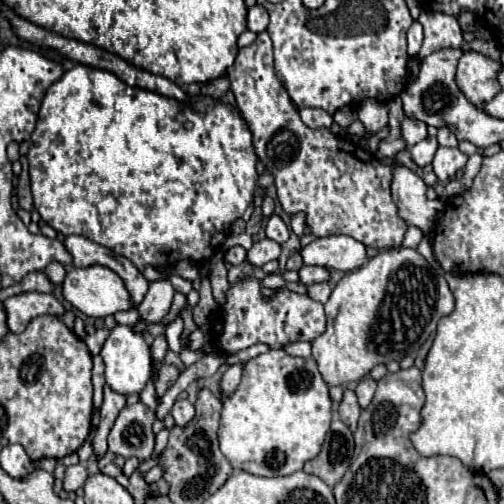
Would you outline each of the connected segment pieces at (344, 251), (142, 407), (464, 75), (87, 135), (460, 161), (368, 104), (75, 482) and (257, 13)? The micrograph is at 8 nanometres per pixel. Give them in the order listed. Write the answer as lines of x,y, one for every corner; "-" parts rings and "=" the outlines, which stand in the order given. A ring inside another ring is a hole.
329,235
311,241
301,249
301,257
305,265
355,271
367,261
367,247
349,235
=
139,401
135,405
127,405
117,415
109,431
109,451
123,455
125,459
133,455
139,459
149,459
155,445
153,421
155,411
145,403
=
465,51
457,65
457,85
473,105
483,105
485,101
493,99
501,91
501,83
497,79
499,71
501,71
499,61
493,61
491,57
485,57
483,53
477,51
=
75,65
71,71
67,71
59,81
55,81
47,89
45,99
43,99
41,109
39,109
37,127
29,139
27,159
29,159
31,193
33,193
35,209
39,211
41,219
63,235
71,235
71,233
83,235
99,245
109,247
117,255
123,255
129,261
133,261
139,271
143,271
145,265
173,267
181,259
189,259
195,263
207,261
213,253
217,253
217,249
221,247
221,243
229,235
231,223
235,219
239,219
245,213
245,209
251,205
253,191
255,191
257,177
259,177
257,169
255,169
257,155
253,151
251,133
247,129
245,119
239,115
239,111
235,107
225,105
225,103
211,99
211,97
195,97
195,109
193,109
189,105
177,103
175,99
163,97
159,93
129,87
121,79
117,79
113,73
109,73
105,69
93,69
87,65
=
439,147
433,159
433,171
439,181
449,181
455,177
459,169
463,169
469,161
469,155
457,147
=
361,101
361,105
359,105
359,119
365,125
367,133
377,133
389,121
387,105
381,103
381,101
=
77,463
77,465
73,465
73,467
67,467
67,469
65,469
65,477
63,477
63,489
65,489
67,493
77,491
77,489
83,485
85,477
87,477
85,465
=
255,5
249,9
247,13
247,27
249,31
255,31
255,33
261,33
265,31
269,25
269,13
265,13
265,9
261,9
261,5

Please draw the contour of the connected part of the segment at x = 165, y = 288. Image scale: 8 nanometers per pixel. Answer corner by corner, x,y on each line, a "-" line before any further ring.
167,279
153,281
149,285
149,291
147,291
145,299
137,307
137,311
141,313
143,321
137,323
133,329
143,333
147,329
147,325
161,321
167,315
171,303
173,303
173,295
175,295
175,291
173,291
173,287
171,287
171,283

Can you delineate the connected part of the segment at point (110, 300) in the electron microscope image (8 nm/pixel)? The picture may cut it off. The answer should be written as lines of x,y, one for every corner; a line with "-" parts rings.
91,265
87,269
67,271
65,281
63,281
63,297
73,307
77,307
81,313
95,317
95,319
115,315
119,311
129,311
135,307
131,297
129,297
129,291
125,289
125,283
121,281
121,277
117,277
117,273
113,273
109,267
103,267
103,265

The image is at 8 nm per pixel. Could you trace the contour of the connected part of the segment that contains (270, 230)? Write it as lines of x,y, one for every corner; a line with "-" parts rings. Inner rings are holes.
271,215
271,217
267,219
265,233
267,233
269,239
277,241
279,245
283,245
283,243
289,239
289,229
287,229
287,225
283,223
283,219
277,217
277,215

